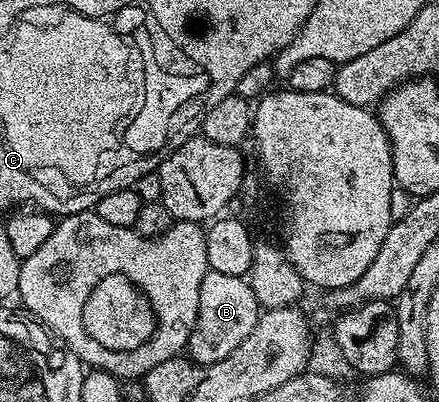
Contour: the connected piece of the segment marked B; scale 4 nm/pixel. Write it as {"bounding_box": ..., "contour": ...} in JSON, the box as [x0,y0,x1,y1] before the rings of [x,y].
{"bounding_box":[186,270,260,367],"contour":[[[208,270],[205,280],[201,280],[199,311],[193,332],[187,341],[186,353],[191,361],[200,367],[217,364],[217,360],[225,360],[225,356],[229,356],[229,352],[233,352],[233,348],[237,348],[237,344],[241,344],[241,340],[245,340],[245,336],[249,336],[249,332],[253,332],[260,313],[259,301],[246,277],[225,276],[225,272]]]}

